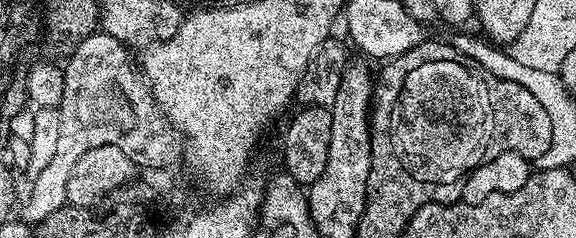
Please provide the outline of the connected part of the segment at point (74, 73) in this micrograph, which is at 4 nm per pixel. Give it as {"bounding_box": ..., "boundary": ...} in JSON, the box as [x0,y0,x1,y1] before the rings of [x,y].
{"bounding_box":[24,30,184,218],"boundary":[[[97,30],[83,39],[78,44],[78,48],[65,59],[63,96],[56,108],[61,113],[58,154],[52,160],[52,166],[44,170],[42,182],[40,182],[38,192],[34,194],[32,202],[26,205],[26,210],[24,210],[26,218],[42,218],[44,214],[54,210],[62,202],[68,172],[72,170],[72,165],[75,165],[77,160],[82,158],[82,155],[86,154],[89,149],[104,145],[116,145],[128,150],[129,154],[144,164],[166,164],[178,156],[180,143],[184,138],[159,108],[159,104],[153,97],[152,89],[144,79],[137,63],[135,66],[131,54],[133,53],[123,42],[104,31]]]}

